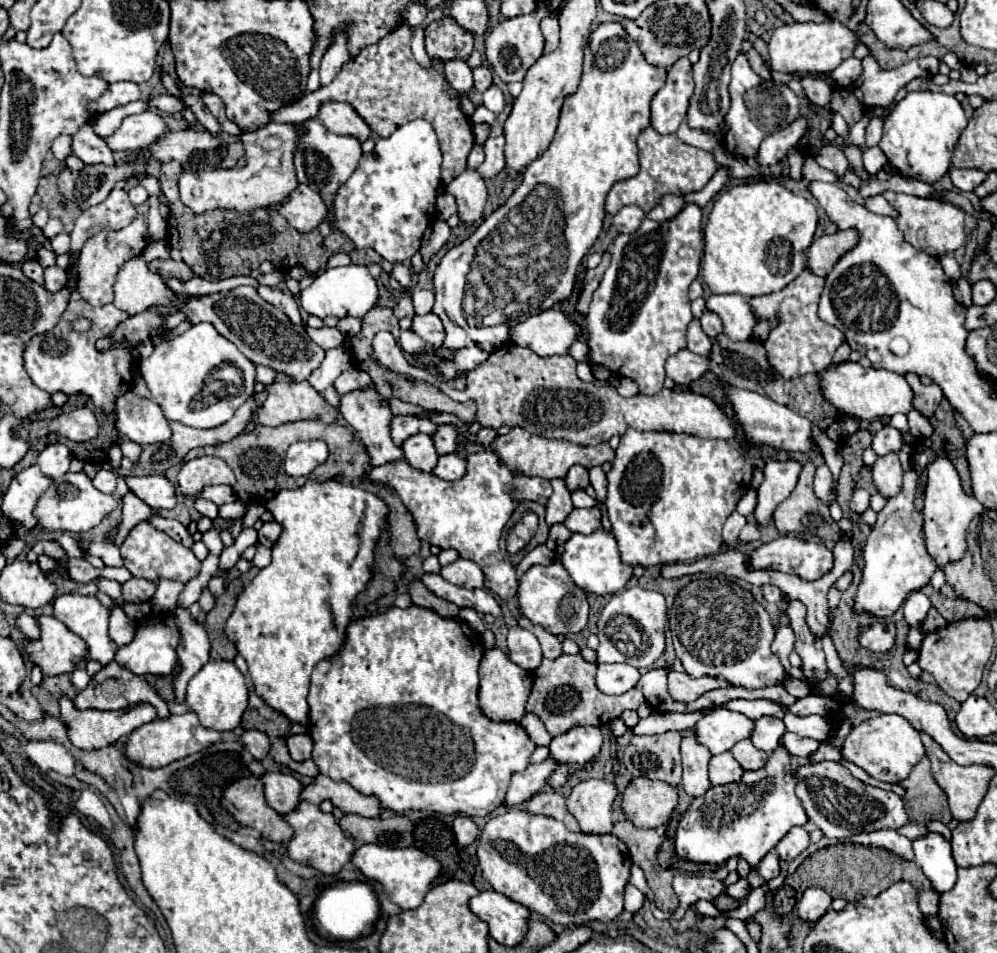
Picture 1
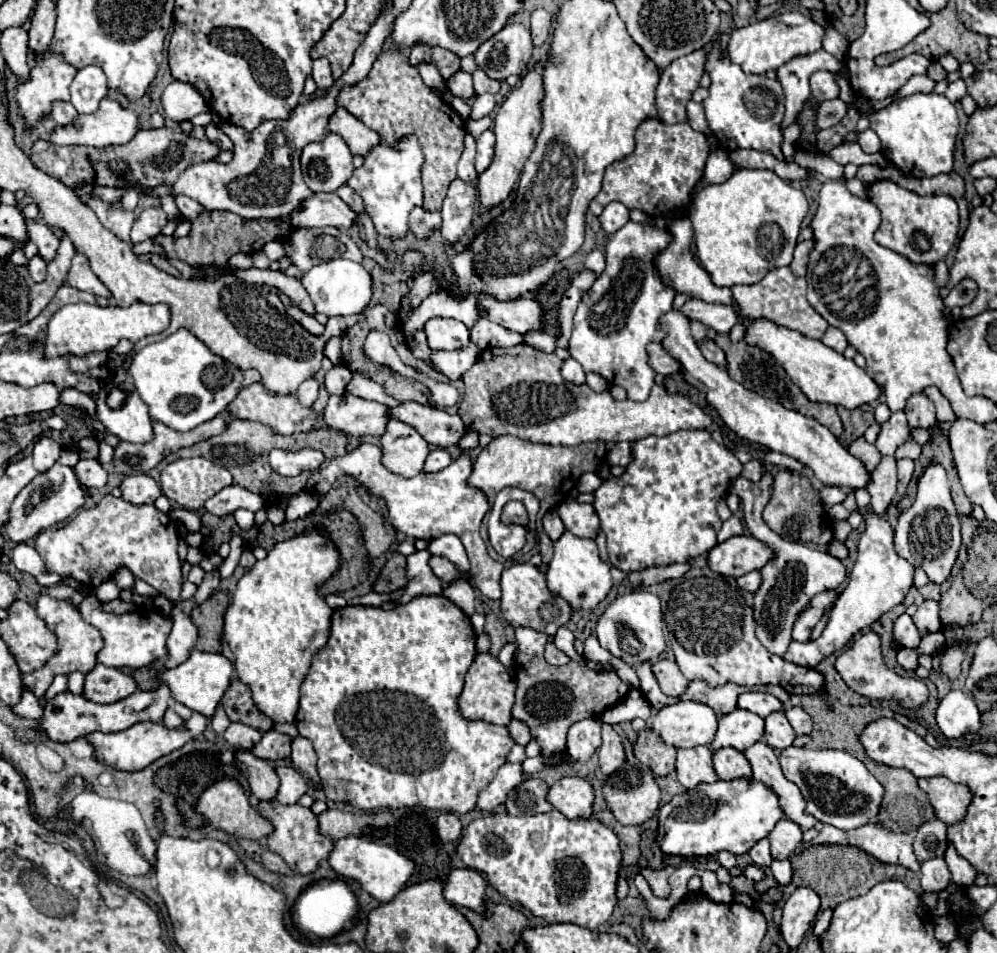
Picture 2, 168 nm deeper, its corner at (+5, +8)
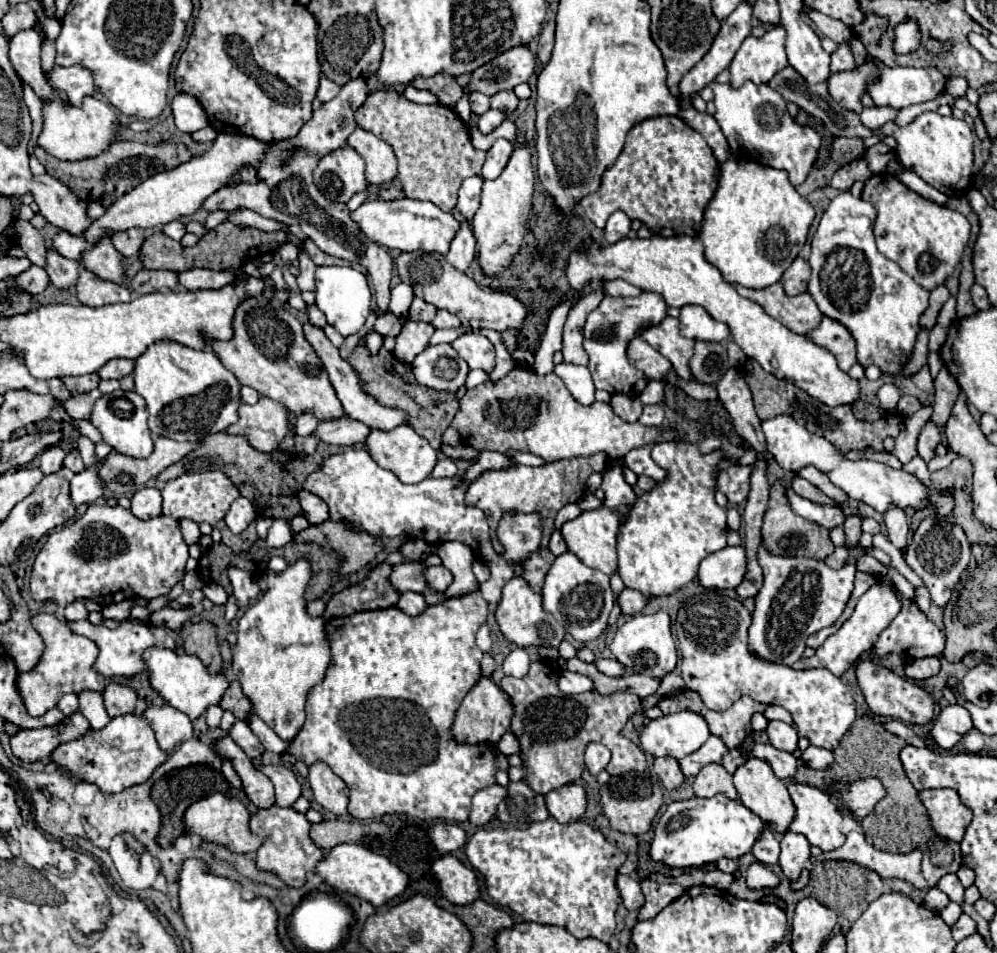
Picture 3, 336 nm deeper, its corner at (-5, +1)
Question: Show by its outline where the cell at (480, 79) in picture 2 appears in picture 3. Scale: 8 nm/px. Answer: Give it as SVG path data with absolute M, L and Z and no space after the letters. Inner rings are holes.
M500 91L492 95L490 103L492 103L492 109L498 109L502 113L512 113L518 107L518 97L514 95L514 91Z

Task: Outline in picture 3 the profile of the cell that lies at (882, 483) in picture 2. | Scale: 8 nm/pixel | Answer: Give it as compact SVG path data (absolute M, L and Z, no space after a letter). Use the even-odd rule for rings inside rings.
M888 509L884 513L884 525L886 525L888 539L892 541L892 545L904 553L908 547L908 531L910 531L904 511L902 509Z

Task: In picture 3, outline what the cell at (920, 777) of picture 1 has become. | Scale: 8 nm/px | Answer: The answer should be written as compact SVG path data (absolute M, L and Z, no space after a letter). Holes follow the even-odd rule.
M858 717L854 721L852 729L848 729L848 733L842 737L840 745L834 749L836 761L832 767L828 767L824 771L814 771L814 769L800 765L796 769L796 777L790 781L810 785L810 787L816 787L822 791L832 791L832 787L836 783L852 783L852 781L868 779L868 777L880 779L886 789L884 799L880 799L874 805L874 811L870 815L858 819L850 813L850 817L862 825L866 839L870 837L872 845L876 849L888 851L888 853L910 853L924 843L924 837L926 837L926 841L930 841L934 837L934 831L932 831L928 813L918 799L918 791L908 781L908 777L902 769L898 751L886 749L886 741L902 741L902 739L888 733L880 723L874 723L870 717Z

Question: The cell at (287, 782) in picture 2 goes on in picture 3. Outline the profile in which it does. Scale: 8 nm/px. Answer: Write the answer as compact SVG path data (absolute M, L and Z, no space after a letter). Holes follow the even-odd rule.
M262 765L260 771L274 783L276 791L276 805L278 807L292 807L292 803L300 797L302 787L294 771L286 765Z

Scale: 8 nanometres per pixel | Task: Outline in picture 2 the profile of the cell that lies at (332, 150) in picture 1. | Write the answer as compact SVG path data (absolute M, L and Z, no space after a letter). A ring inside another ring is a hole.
M330 132L324 140L320 142L312 142L302 150L302 178L306 182L306 186L314 192L336 192L340 186L346 184L346 180L350 178L350 174L354 172L354 164L352 164L352 152L346 146L344 138Z

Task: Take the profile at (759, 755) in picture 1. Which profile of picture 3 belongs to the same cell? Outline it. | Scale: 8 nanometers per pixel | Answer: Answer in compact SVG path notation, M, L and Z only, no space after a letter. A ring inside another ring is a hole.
M788 783L788 791L790 791L790 797L796 805L796 817L790 825L790 831L804 835L810 841L810 845L820 847L822 851L832 851L832 849L842 847L846 841L846 835L840 831L844 815L838 811L838 805L830 799L830 795L816 789L816 787L798 785L798 783Z

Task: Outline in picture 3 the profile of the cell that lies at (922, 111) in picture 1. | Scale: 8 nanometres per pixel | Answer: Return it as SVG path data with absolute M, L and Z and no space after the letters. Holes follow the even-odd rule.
M926 111L906 127L898 127L890 121L878 133L894 135L898 139L896 151L904 169L914 171L922 181L936 187L938 191L954 197L966 193L972 187L972 129L966 125L966 121Z

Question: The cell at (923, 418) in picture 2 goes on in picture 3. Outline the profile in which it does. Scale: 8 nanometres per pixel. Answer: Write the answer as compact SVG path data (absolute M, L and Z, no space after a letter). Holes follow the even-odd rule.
M928 421L918 437L918 455L928 463L930 459L936 457L936 445L940 443L940 431L936 429L936 425L932 425L932 421Z

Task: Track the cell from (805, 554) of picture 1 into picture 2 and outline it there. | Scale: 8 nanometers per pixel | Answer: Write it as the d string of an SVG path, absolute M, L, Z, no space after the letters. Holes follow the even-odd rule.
M742 534L714 546L708 554L708 566L718 574L738 578L752 570L760 570L774 556L776 554L768 544Z

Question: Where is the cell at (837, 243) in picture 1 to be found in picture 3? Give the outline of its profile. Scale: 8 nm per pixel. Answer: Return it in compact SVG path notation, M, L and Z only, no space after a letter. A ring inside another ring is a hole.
M796 259L782 275L782 285L784 285L784 293L786 295L800 295L806 293L808 287L808 277L810 277L810 269L808 263L804 259Z

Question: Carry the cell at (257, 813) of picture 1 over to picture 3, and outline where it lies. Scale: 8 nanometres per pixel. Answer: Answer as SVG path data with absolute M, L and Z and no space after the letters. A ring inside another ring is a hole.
M214 793L210 797L204 797L196 803L192 803L184 813L184 829L186 835L198 835L202 841L218 843L232 853L254 853L260 847L260 837L256 837L248 829L250 813L238 799L228 799L222 793Z

